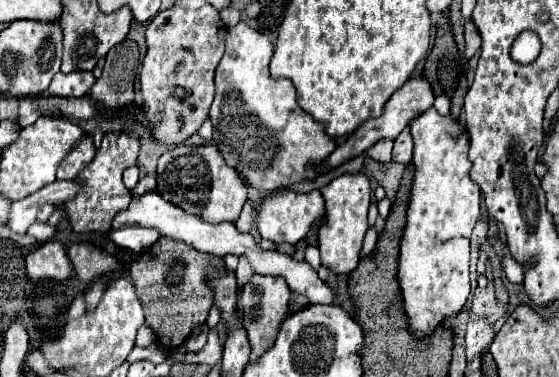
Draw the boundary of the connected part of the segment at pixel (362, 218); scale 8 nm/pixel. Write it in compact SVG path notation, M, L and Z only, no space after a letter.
M345 173L345 175L339 175L333 181L329 181L321 189L321 195L325 199L325 209L327 209L327 221L319 227L319 233L317 233L321 263L337 275L351 273L359 263L363 237L369 229L367 209L371 205L371 195L373 195L371 181L365 173L355 173L355 175Z

